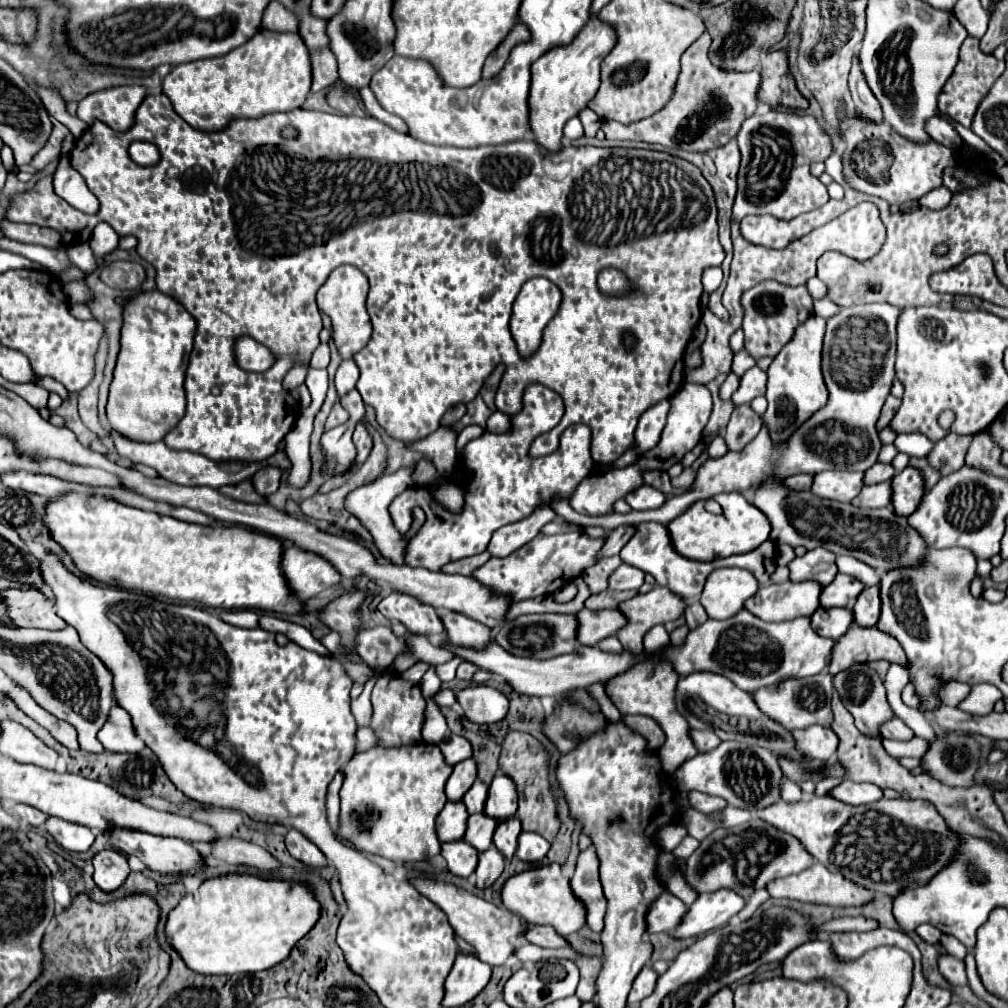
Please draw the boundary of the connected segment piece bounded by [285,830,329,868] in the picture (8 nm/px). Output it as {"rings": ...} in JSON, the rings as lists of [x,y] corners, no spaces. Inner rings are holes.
{"rings":[[[299,830],[287,832],[285,844],[287,844],[289,854],[291,854],[295,860],[303,862],[305,866],[311,866],[311,868],[325,868],[325,866],[329,864],[327,858],[323,856],[323,852],[321,852],[305,834],[301,834]]]}

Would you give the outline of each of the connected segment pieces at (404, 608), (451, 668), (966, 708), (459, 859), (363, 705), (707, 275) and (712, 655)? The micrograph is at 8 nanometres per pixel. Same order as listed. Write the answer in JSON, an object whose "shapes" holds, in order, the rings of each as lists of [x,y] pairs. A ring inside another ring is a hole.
{"shapes":[[[[391,592],[389,596],[381,598],[377,610],[389,620],[403,622],[413,634],[439,636],[443,632],[443,622],[439,618],[439,612],[433,606],[419,602],[409,594]]],[[[458,657],[453,658],[449,662],[436,666],[436,674],[441,682],[448,682],[455,678],[456,670],[461,663],[461,659]]],[[[973,686],[969,696],[959,702],[959,710],[969,714],[989,714],[993,710],[993,704],[1003,698],[1001,694],[991,694],[991,686]]],[[[459,840],[459,842],[447,842],[441,846],[441,856],[447,860],[447,868],[451,874],[461,876],[461,878],[469,878],[475,868],[477,868],[477,856],[479,852],[469,846],[467,842]]],[[[382,668],[376,669],[373,676],[365,683],[361,695],[351,701],[351,711],[358,726],[370,726],[372,715],[371,692],[376,679],[380,676],[382,671]]],[[[705,268],[705,272],[703,272],[703,290],[711,294],[721,284],[721,278],[723,278],[721,268]]],[[[743,608],[727,620],[707,620],[699,630],[691,630],[687,634],[683,646],[667,646],[663,656],[673,662],[681,676],[693,672],[715,672],[731,678],[741,690],[755,692],[789,678],[807,678],[823,672],[829,664],[833,644],[833,640],[821,638],[811,630],[809,618],[775,624],[763,622]],[[771,648],[779,648],[779,652],[767,656]]]]}

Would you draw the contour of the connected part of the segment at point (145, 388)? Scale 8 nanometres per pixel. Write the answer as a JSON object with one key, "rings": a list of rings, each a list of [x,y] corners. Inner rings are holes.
{"rings":[[[159,290],[137,292],[129,298],[119,296],[117,304],[123,304],[123,326],[121,326],[121,350],[117,356],[117,366],[113,372],[113,380],[109,386],[109,402],[107,402],[107,422],[111,430],[119,432],[125,438],[135,442],[159,442],[165,438],[169,430],[173,430],[179,420],[185,416],[185,370],[187,370],[187,354],[193,346],[195,320],[179,304],[175,298],[161,294]]]}

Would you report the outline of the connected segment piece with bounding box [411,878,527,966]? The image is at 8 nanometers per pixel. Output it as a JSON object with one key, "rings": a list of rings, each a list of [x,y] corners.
{"rings":[[[417,878],[417,880],[411,880],[411,884],[417,886],[417,890],[423,892],[423,896],[427,896],[447,914],[455,934],[461,940],[465,940],[471,948],[475,948],[477,958],[489,966],[505,964],[507,958],[515,954],[515,944],[511,942],[511,938],[525,936],[527,932],[525,922],[521,922],[521,918],[517,918],[507,908],[499,908],[479,896],[473,896],[461,888],[455,888],[453,884],[447,884],[443,880],[433,880],[433,878]]]}

